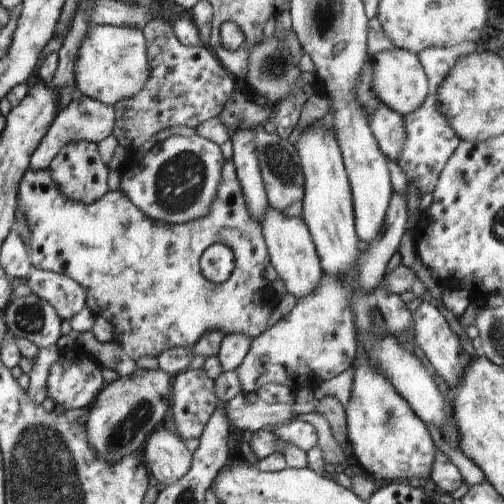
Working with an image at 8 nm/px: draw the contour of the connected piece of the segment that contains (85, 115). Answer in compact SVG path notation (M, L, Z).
M86 95L73 99L65 109L57 112L53 124L49 126L48 132L41 140L41 144L38 145L36 152L32 156L32 160L29 162L29 169L36 171L48 169L52 166L53 158L57 156L59 150L70 141L83 140L99 143L100 140L104 140L106 136L112 134L116 122L116 108L112 108L112 105L102 104Z

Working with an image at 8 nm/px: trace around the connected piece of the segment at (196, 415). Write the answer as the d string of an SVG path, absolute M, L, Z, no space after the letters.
M187 368L174 376L171 384L176 430L182 438L199 438L219 401L214 392L214 380L203 369Z

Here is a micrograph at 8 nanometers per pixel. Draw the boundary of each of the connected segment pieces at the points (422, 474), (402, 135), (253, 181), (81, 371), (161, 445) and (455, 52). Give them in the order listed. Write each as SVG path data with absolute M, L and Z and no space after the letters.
M362 352L353 362L354 374L350 402L345 406L347 440L351 461L376 480L429 478L438 449L427 426L413 412L408 401L394 388L386 375Z
M382 103L371 112L368 118L370 130L381 151L387 158L397 162L407 137L403 125L404 117Z
M236 129L231 136L236 174L240 181L246 208L258 221L264 211L270 207L262 180L261 168L256 158L255 142L252 129Z
M78 354L76 360L64 360L60 356L50 367L45 389L47 397L60 404L64 410L88 408L96 394L104 389L102 370L86 356Z
M160 425L148 436L143 450L143 459L149 472L161 487L176 482L186 474L193 454L184 441L165 426Z
M464 41L454 46L428 47L419 52L417 55L427 74L430 88L434 89L436 85L442 84L445 74L448 74L459 58L481 49L482 46L472 41Z

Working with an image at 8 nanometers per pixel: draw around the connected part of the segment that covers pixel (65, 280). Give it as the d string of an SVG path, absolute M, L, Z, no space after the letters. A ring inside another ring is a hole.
M33 267L28 281L34 294L46 299L63 320L70 320L86 306L85 288L69 276Z

